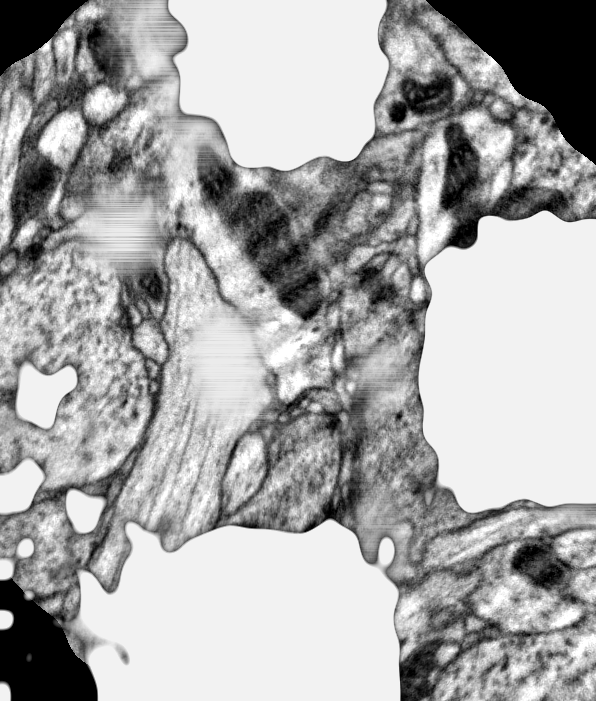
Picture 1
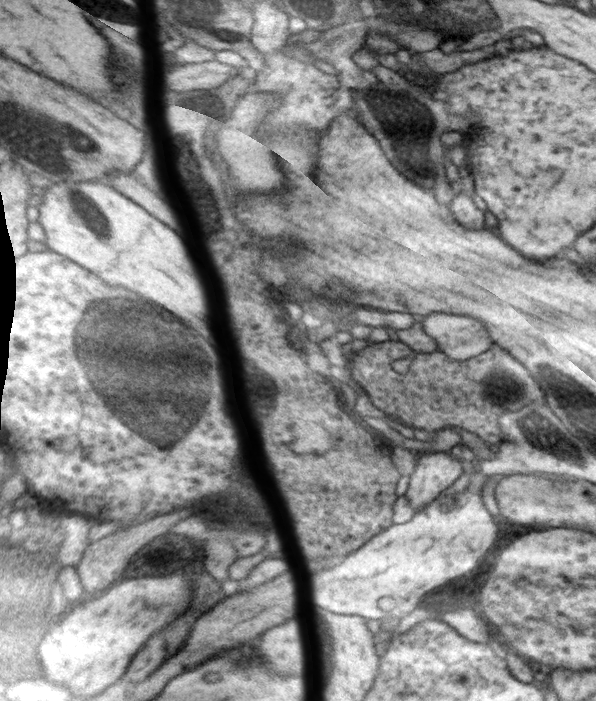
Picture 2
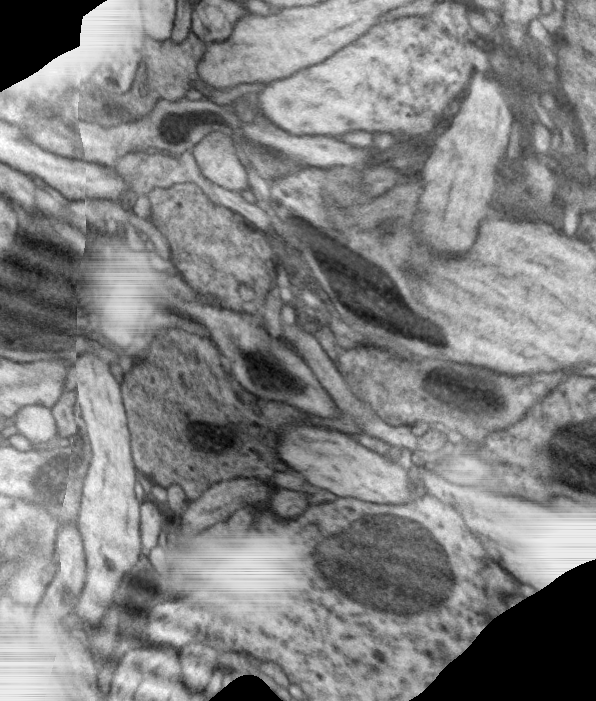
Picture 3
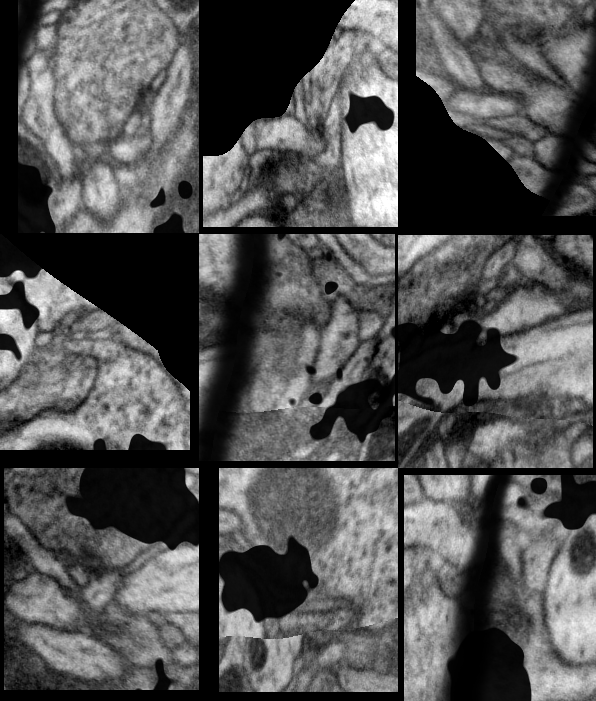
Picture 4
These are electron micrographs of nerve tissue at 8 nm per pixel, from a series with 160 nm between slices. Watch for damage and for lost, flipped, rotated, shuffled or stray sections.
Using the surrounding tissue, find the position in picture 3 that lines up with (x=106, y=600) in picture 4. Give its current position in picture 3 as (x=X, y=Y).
(x=103, y=379)

